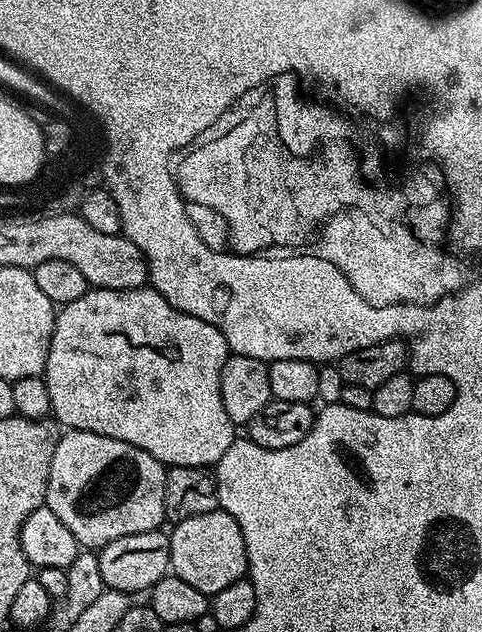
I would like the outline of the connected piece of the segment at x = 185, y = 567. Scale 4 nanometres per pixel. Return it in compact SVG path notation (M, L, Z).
M217 508L207 511L207 515L191 515L191 519L183 519L172 526L169 533L169 568L172 576L183 579L183 583L191 583L198 591L212 595L223 591L223 587L231 587L231 583L242 580L248 574L247 547L243 543L243 531L231 515Z

